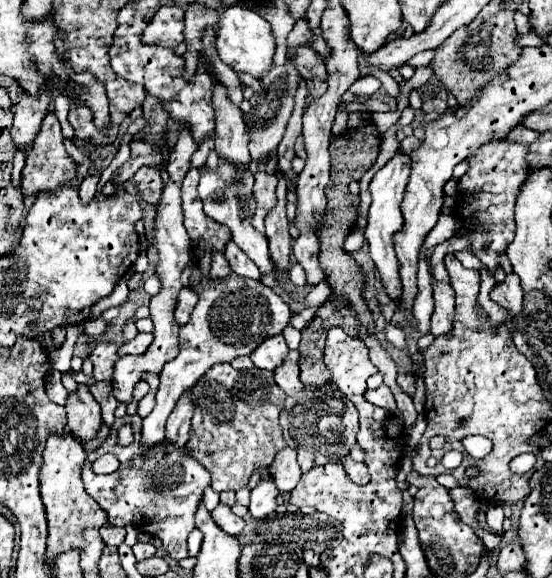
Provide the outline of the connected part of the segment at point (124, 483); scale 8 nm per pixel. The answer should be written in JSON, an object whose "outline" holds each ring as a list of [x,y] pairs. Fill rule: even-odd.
{"outline":[[[137,413],[115,419],[109,429],[107,439],[91,453],[87,453],[83,465],[83,483],[87,493],[99,501],[101,509],[107,513],[109,523],[115,527],[135,527],[137,531],[159,537],[167,555],[175,561],[189,557],[187,553],[187,537],[195,529],[195,511],[203,499],[203,491],[211,485],[209,471],[201,469],[201,463],[189,457],[187,447],[173,449],[169,441],[163,445],[153,445],[149,453],[141,453],[141,417]],[[123,423],[131,423],[135,429],[135,441],[129,447],[117,445],[117,429]],[[113,453],[119,459],[119,469],[111,475],[95,475],[91,471],[91,463],[105,455]]]}

